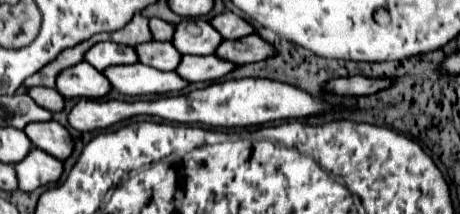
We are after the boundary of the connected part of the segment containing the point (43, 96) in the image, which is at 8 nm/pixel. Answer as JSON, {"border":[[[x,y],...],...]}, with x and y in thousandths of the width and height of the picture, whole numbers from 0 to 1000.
{"border":[[[65,407],[61,444],[104,519],[130,519],[139,500],[139,453],[109,407]]]}

